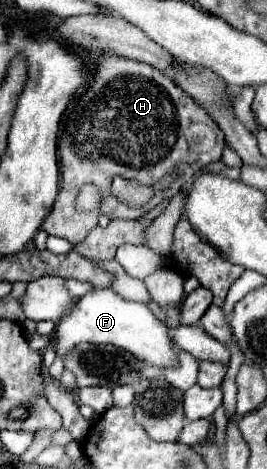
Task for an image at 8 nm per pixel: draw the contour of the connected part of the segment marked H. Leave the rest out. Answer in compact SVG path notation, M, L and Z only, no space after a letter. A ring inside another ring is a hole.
M88 51L84 59L88 59L90 65L94 67L94 77L88 83L86 91L78 93L62 115L60 139L58 139L60 141L58 143L60 171L62 171L60 193L58 193L52 213L42 223L42 229L48 235L64 237L72 245L78 245L88 237L88 233L98 225L100 215L108 215L110 219L138 219L152 205L156 205L156 203L150 203L150 205L134 209L134 207L126 207L122 203L116 203L114 197L110 197L110 181L116 175L126 177L126 179L134 179L134 181L140 181L146 185L152 185L154 181L162 179L162 175L172 173L172 171L180 171L180 169L182 169L182 175L186 173L186 177L188 177L188 175L198 173L208 163L220 161L222 147L226 145L224 133L212 121L212 117L160 69L154 69L152 65L132 61L126 57L118 57L112 53ZM86 183L92 183L100 189L102 201L96 211L82 213L82 211L76 211L76 197L80 193L80 187Z

